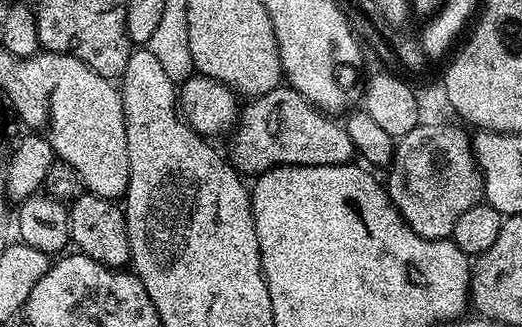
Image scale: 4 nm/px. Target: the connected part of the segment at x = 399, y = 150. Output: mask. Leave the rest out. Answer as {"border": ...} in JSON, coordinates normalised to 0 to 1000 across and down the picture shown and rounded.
{"border":[[[805,373],[761,425],[741,529],[741,593],[778,688],[814,731],[860,731],[874,673],[929,602],[906,437],[891,434],[883,398],[862,379]]]}

